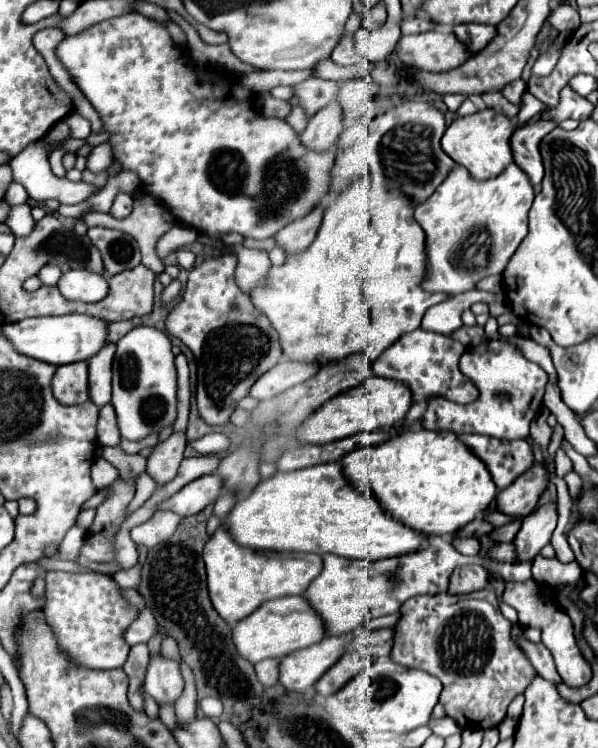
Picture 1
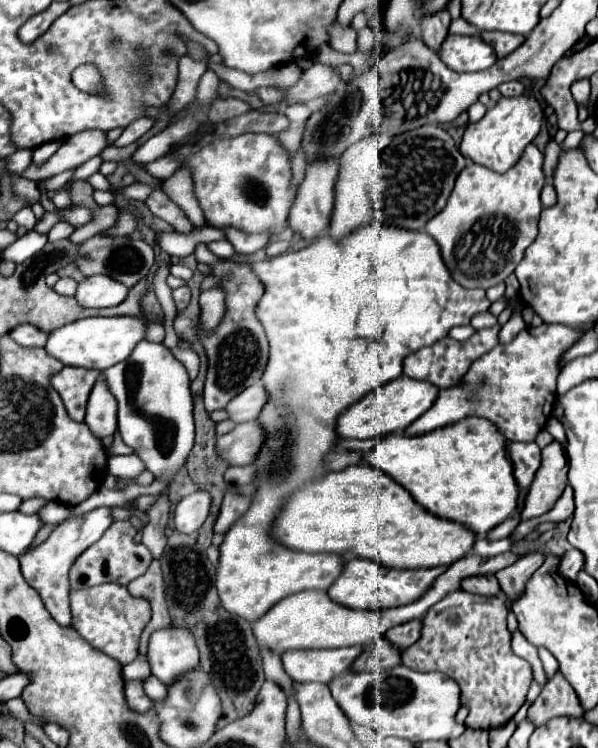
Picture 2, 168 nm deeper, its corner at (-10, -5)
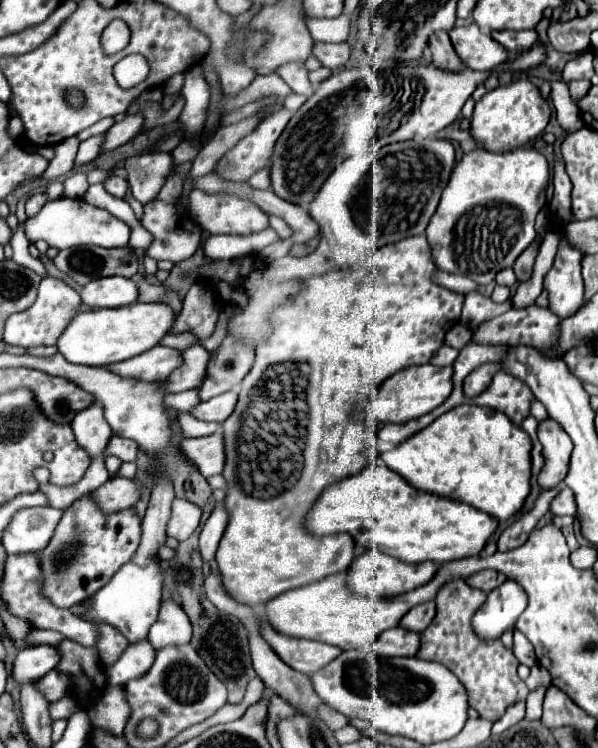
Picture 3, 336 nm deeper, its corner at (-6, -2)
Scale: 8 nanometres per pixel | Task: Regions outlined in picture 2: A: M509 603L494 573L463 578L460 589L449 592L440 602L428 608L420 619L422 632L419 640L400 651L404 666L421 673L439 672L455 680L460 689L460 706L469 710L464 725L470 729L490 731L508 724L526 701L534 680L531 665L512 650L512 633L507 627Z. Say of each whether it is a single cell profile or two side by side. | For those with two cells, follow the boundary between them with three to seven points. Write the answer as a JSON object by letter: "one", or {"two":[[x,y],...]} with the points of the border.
{"A":{"two":[[460,589],[482,595],[494,595],[500,592]]}}

